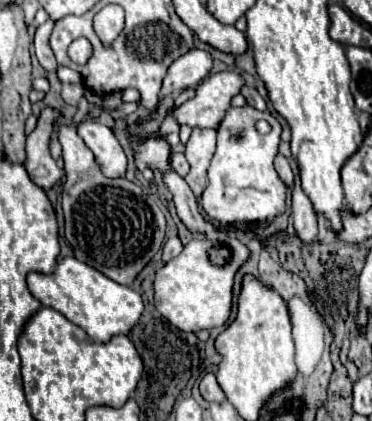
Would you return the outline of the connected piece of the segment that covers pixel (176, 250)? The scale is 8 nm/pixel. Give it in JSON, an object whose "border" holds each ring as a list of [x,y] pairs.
{"border":[[[169,237],[167,243],[163,245],[163,263],[171,261],[173,257],[177,257],[181,251],[183,251],[183,245],[181,245],[179,237]]]}

